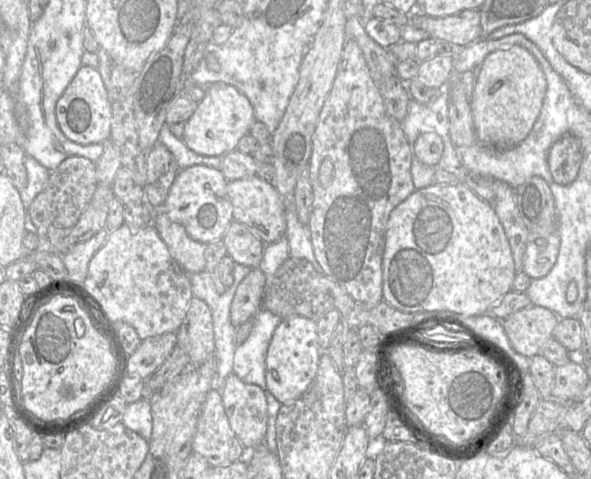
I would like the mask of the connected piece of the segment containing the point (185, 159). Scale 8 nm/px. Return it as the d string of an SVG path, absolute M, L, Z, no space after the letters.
M164 124L160 130L158 140L173 154L179 169L192 165L207 165L220 169L221 157L204 156L189 149L182 138L176 137L170 130L171 124Z

